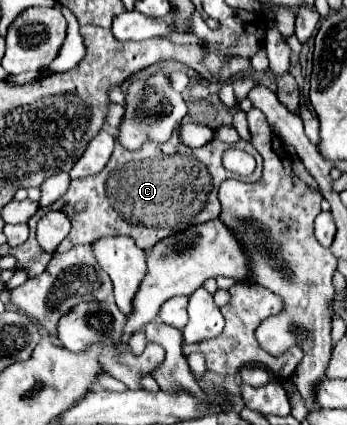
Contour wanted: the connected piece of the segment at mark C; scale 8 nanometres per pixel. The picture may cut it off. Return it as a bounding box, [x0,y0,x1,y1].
[51,127,263,253]

